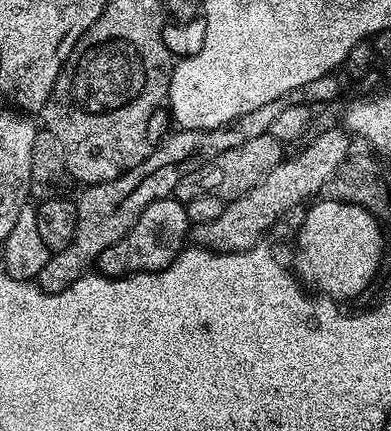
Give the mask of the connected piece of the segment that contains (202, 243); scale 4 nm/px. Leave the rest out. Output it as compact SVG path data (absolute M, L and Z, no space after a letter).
M341 130L323 131L310 146L302 145L302 150L294 158L286 157L281 161L264 180L255 184L255 188L225 203L223 212L215 216L215 220L196 223L191 230L192 241L197 241L194 243L198 247L215 250L219 254L238 254L253 249L285 212L316 199L326 189L336 169L351 153L345 139L346 131Z

